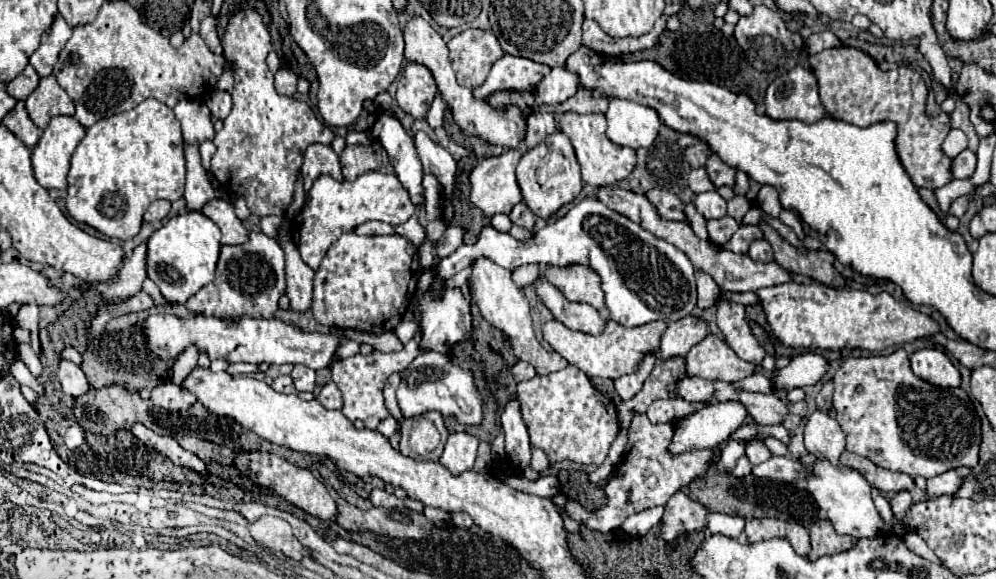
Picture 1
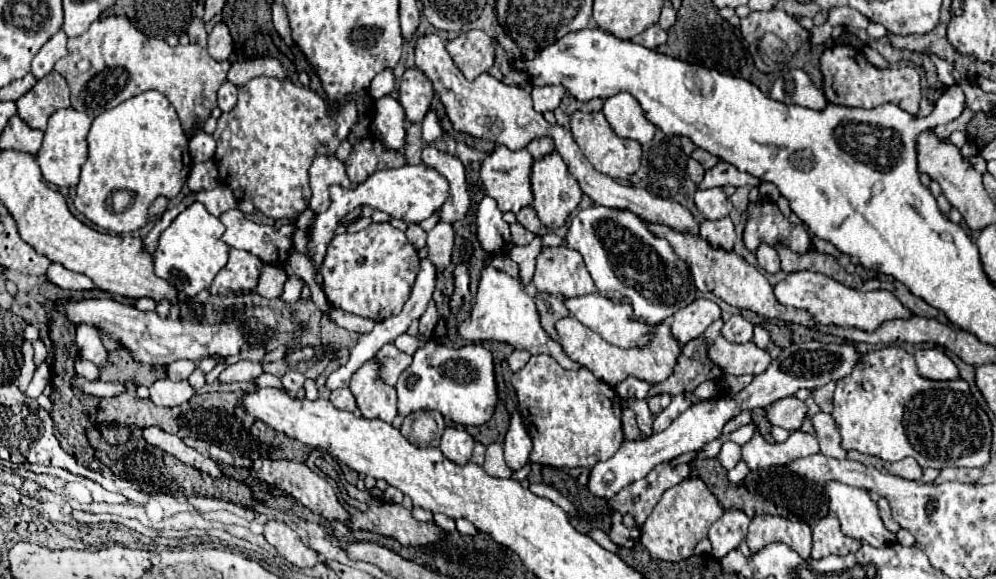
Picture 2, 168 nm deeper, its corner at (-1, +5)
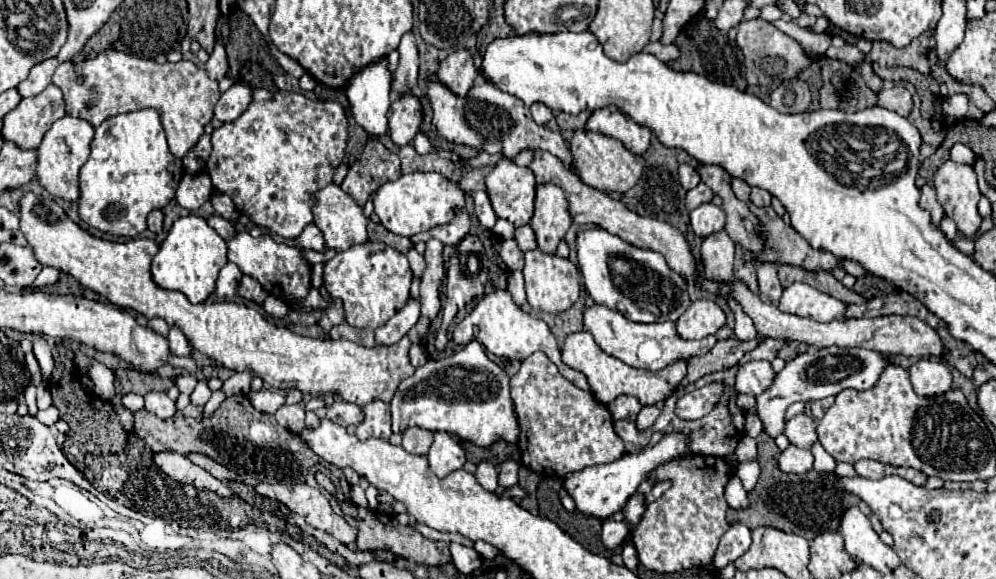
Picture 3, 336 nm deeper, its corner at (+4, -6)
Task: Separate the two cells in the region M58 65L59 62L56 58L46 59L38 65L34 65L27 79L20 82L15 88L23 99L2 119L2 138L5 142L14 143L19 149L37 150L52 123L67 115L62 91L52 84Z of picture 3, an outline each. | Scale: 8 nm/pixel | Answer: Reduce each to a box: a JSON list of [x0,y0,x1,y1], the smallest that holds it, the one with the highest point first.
[[15,58,59,98],[2,84,67,150]]

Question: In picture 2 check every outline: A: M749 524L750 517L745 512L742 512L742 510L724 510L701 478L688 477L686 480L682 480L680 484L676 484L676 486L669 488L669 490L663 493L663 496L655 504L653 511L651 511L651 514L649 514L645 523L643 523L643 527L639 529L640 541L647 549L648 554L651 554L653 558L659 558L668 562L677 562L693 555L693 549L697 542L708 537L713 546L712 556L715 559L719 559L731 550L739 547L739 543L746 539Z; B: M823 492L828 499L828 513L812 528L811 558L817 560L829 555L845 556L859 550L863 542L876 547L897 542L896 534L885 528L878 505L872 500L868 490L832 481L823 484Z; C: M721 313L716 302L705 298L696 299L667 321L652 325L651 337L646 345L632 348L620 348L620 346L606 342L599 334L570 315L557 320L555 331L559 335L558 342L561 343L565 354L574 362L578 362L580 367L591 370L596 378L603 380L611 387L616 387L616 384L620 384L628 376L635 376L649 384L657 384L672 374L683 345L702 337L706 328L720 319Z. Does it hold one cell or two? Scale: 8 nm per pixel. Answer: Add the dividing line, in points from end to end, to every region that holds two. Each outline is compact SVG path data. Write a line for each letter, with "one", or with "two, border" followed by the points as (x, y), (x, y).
A: two, border (725, 510), (708, 529), (708, 536)
B: two, border (828, 513), (831, 512), (838, 519), (839, 528), (844, 533), (862, 542)
C: two, border (667, 321), (670, 335), (681, 347)

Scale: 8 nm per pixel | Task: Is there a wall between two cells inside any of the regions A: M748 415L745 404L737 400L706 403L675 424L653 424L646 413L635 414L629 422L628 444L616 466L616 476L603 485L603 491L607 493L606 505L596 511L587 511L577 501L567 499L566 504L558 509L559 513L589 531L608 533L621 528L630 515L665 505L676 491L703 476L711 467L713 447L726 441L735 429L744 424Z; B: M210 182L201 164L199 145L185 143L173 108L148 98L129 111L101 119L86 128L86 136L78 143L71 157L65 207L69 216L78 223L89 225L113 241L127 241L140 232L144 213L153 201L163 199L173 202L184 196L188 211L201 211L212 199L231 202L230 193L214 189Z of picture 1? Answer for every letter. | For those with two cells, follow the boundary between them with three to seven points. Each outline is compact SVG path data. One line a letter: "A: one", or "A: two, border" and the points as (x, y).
A: two, border (675, 424), (667, 446), (667, 450), (672, 455), (692, 449), (712, 448)
B: two, border (185, 143), (183, 145), (183, 155), (186, 174), (183, 195)

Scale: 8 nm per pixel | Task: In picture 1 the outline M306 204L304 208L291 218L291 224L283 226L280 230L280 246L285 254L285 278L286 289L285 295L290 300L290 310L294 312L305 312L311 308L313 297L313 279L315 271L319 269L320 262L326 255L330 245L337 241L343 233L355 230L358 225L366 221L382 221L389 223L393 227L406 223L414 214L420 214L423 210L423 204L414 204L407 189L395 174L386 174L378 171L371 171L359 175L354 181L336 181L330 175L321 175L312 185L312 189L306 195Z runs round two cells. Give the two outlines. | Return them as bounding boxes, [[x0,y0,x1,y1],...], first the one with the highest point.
[[291,171,423,271],[280,225,315,312]]

